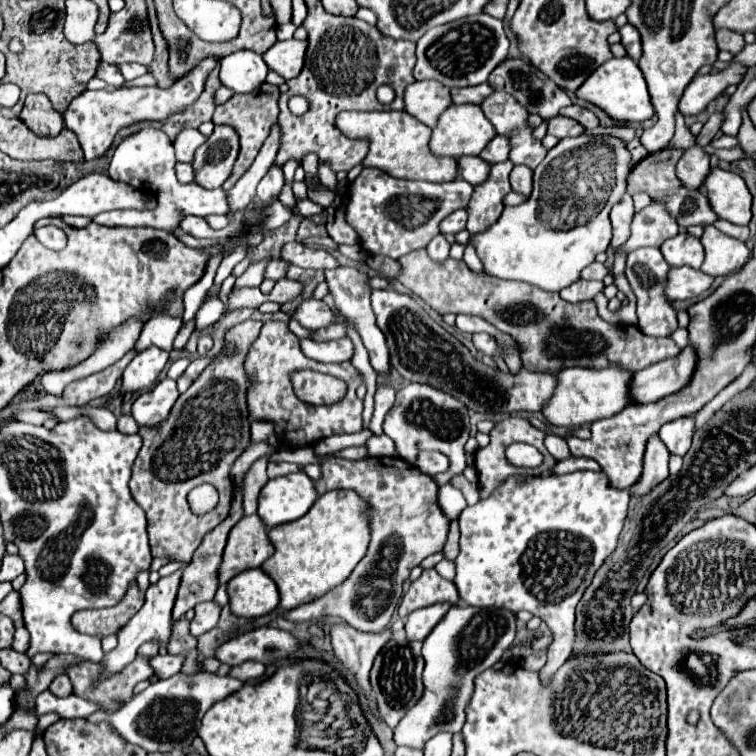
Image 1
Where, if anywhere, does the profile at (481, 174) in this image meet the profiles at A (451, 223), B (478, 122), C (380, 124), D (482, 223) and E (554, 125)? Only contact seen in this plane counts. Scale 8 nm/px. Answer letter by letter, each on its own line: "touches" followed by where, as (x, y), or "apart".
A: apart
B: touches (468, 154)
C: touches (457, 167)
D: touches (486, 179)
E: apart

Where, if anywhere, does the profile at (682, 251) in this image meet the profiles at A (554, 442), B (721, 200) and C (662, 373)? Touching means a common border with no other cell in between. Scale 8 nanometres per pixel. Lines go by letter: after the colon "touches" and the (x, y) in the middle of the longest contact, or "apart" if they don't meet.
A: apart
B: apart
C: apart

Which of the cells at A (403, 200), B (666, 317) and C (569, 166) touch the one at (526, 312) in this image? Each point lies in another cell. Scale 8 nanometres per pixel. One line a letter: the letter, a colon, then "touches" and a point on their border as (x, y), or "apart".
A: touches (412, 251)
B: touches (650, 335)
C: touches (521, 281)

